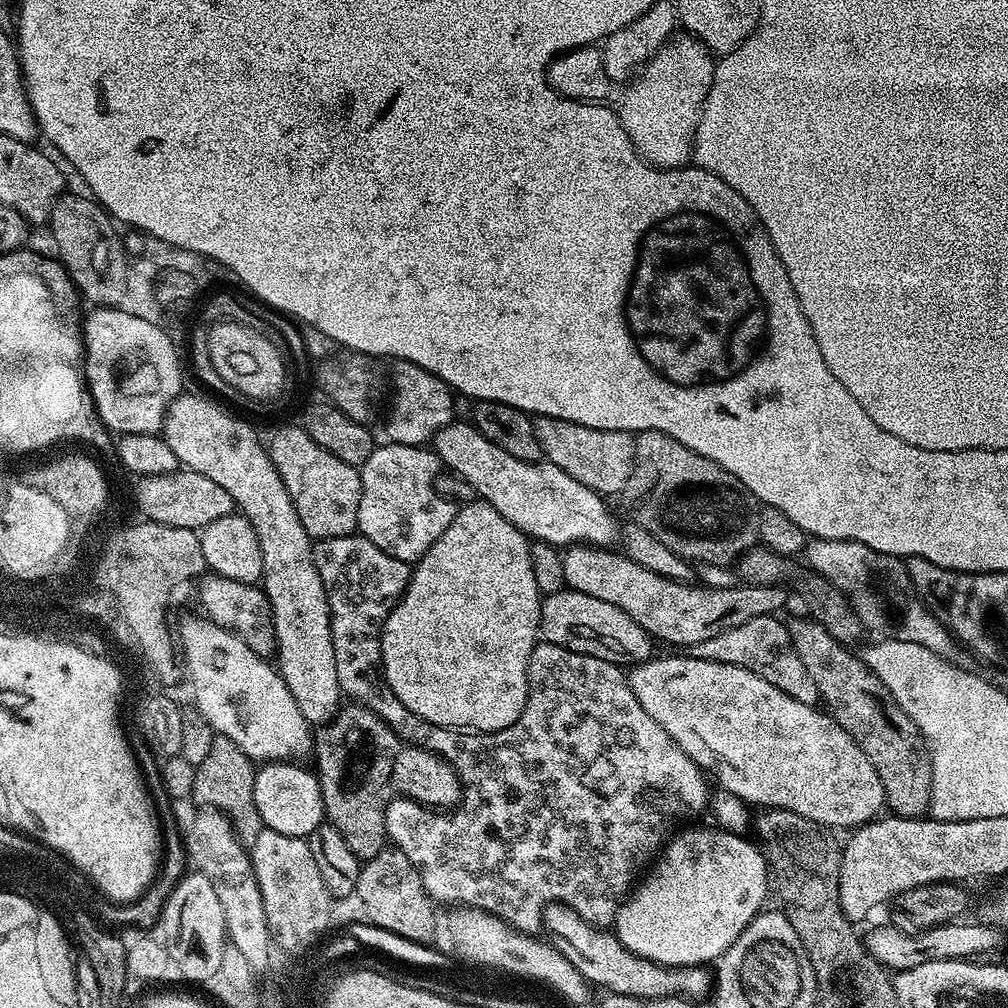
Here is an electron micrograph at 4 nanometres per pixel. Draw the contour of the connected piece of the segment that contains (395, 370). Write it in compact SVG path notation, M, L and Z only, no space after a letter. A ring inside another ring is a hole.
M395 360L391 363L390 380L392 396L386 420L385 436L391 443L400 445L425 445L438 430L455 421L454 394L448 384L434 374L424 370L417 363Z

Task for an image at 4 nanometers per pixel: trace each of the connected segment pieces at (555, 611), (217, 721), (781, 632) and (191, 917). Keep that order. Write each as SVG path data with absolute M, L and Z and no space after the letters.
M565 590L544 596L540 605L540 636L543 643L562 646L578 654L602 658L611 664L635 666L653 659L654 641L630 614L602 602L602 598L590 598L590 594Z
M188 620L178 628L178 644L182 649L182 664L188 667L188 680L196 695L196 708L201 717L207 720L213 732L230 738L254 762L284 762L309 743L310 724L304 720L298 705L291 697L286 682L280 673L265 657L260 656L241 636L235 636L227 628L213 620Z
M775 615L750 618L750 622L742 622L742 626L734 626L734 630L722 630L722 634L714 634L714 638L706 638L706 642L691 645L690 655L699 660L742 666L742 670L750 670L758 674L758 678L766 678L770 686L778 686L782 694L790 694L790 698L803 704L819 705L821 699L818 686L814 686L814 678L810 678L806 665L794 650L788 624L776 619L780 618Z
M197 870L189 871L182 879L175 884L168 901L164 904L164 914L162 917L162 939L164 945L170 950L170 958L178 964L180 975L186 981L204 980L213 981L214 972L222 972L220 965L221 949L229 943L228 930L226 924L226 914L223 912L222 903L218 900L215 886L212 879Z

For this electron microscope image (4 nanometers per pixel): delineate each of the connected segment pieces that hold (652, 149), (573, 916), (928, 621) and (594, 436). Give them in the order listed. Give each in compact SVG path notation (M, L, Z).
M676 38L665 44L648 61L635 77L636 84L627 85L624 105L618 109L620 124L630 142L657 168L683 168L693 159L700 109L713 81L714 60L708 49L695 38L683 39Z
M548 904L542 917L543 929L549 932L552 947L558 949L575 966L589 985L597 984L605 993L639 996L647 1002L659 996L681 995L695 998L704 992L704 972L700 966L665 968L663 964L644 960L620 944L619 938L608 930L597 930L564 904Z
M809 539L806 544L807 567L813 573L826 578L845 598L869 633L880 632L885 640L918 642L934 654L949 657L954 638L952 634L925 608L923 600L916 595L908 577L905 561L898 556L882 554L862 546L853 540Z
M537 416L532 421L534 438L538 438L538 446L544 451L543 459L549 464L558 466L558 470L566 470L574 482L582 482L590 490L611 498L612 495L623 493L632 467L636 461L636 441L629 433L618 430L594 430L590 426L578 426L578 422L566 422L562 418Z

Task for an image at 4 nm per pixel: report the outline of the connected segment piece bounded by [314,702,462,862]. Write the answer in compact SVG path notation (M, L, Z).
M352 702L349 708L341 707L332 720L329 720L319 730L320 733L315 733L314 744L316 740L316 765L314 771L316 773L316 781L320 784L320 793L322 794L322 802L324 803L324 815L327 823L332 824L338 830L338 834L342 834L342 838L346 838L346 846L350 846L350 850L360 859L361 862L374 858L378 853L383 852L388 840L388 831L386 830L386 810L390 806L390 802L394 802L400 795L400 788L424 788L424 792L428 795L426 799L427 807L433 810L452 810L459 805L462 799L462 785L460 775L452 768L452 765L442 756L436 755L435 752L428 752L424 748L418 748L415 744L409 744L403 740L399 734L394 731L386 721L382 719L371 708L365 708L359 703Z

